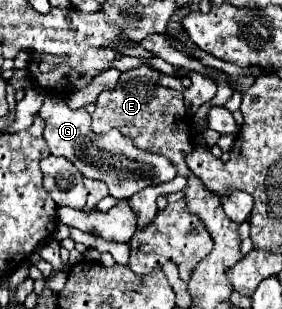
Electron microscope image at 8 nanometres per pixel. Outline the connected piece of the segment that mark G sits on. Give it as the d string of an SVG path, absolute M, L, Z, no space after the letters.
M46 95L38 115L46 123L44 139L52 155L66 157L84 177L104 181L110 189L110 195L116 199L124 199L124 197L130 199L134 193L138 193L144 187L160 185L176 177L174 165L164 155L138 149L134 141L128 135L120 133L118 129L108 133L94 133L88 111L70 109L60 95Z

